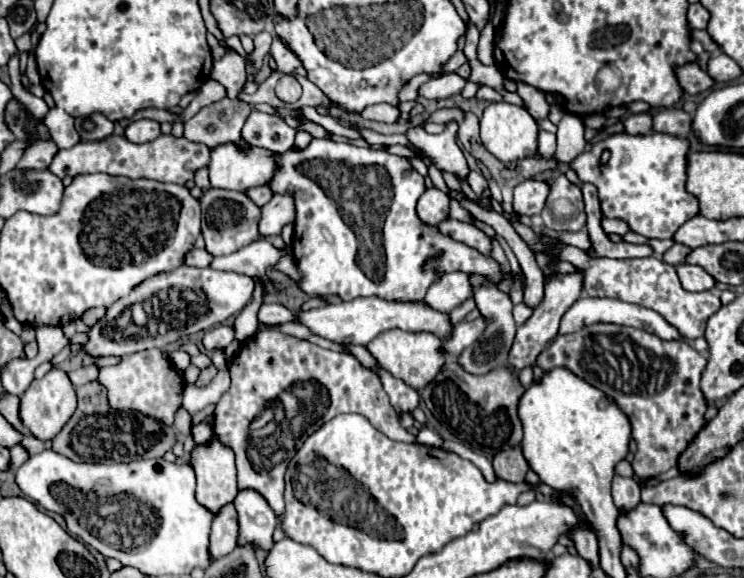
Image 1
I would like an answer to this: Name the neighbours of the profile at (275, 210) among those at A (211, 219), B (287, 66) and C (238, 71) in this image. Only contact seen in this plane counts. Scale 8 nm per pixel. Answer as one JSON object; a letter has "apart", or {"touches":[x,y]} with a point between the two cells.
{"A":{"touches":[257,224]},"B":"apart","C":"apart"}

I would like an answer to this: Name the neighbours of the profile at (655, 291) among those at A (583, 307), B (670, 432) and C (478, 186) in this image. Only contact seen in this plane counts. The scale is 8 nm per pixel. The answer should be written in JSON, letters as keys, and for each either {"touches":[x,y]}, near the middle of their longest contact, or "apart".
{"A":{"touches":[639,306]},"B":{"touches":[687,340]},"C":"apart"}

